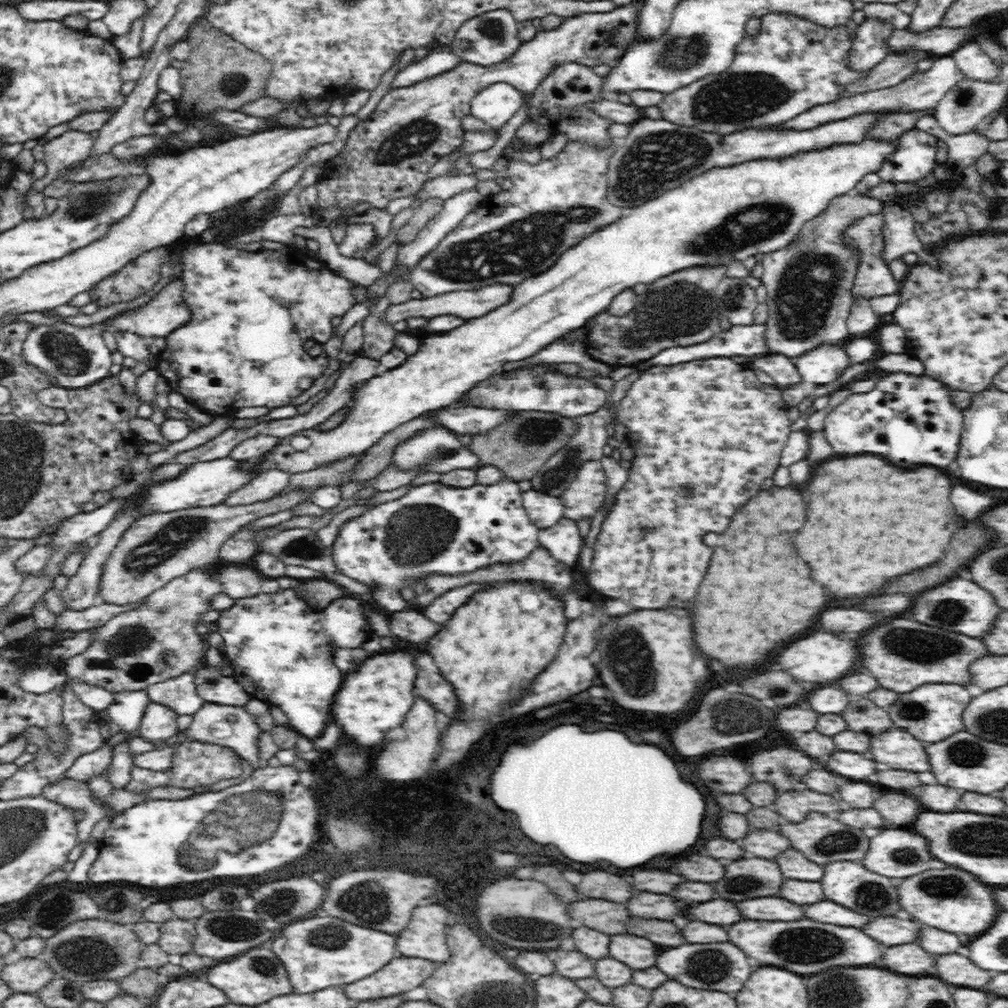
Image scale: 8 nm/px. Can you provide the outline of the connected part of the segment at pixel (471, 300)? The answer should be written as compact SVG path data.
M486 286L478 290L455 290L446 294L426 297L424 300L412 299L410 302L399 305L392 305L388 310L387 320L394 324L398 321L404 321L410 316L432 318L440 314L454 314L468 320L468 318L480 318L484 314L488 314L494 307L507 301L510 296L510 288L508 286Z

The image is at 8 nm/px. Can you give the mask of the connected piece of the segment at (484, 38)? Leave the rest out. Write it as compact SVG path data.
M508 10L490 11L481 14L478 18L466 22L457 35L451 47L459 56L465 58L466 63L482 67L492 67L511 62L522 49L525 41L522 39L520 22Z

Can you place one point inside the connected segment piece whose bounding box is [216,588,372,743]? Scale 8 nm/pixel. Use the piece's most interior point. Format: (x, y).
(278, 643)

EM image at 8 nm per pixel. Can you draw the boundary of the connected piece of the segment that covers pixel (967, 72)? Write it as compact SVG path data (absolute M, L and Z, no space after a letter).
M970 44L964 46L958 53L957 60L958 68L965 76L970 76L976 79L992 79L1000 74L1000 69L993 61L982 54L978 44Z

